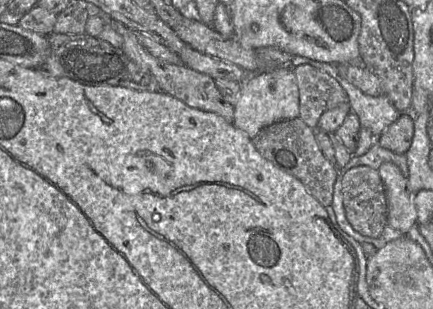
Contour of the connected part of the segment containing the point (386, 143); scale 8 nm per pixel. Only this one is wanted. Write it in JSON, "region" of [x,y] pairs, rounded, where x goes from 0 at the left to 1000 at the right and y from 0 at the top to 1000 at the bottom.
{"region":[[[926,366],[873,443],[873,466],[915,498],[935,498],[949,472],[956,437],[956,369]]]}

